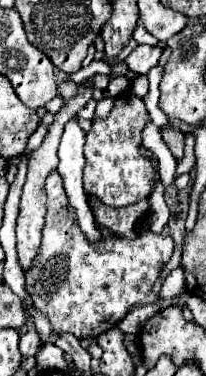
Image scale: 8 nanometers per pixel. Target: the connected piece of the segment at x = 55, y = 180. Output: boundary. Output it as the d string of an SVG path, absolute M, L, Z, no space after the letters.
M57 171L47 177L47 217L41 233L39 263L37 257L27 271L27 291L35 307L45 313L55 331L69 331L79 339L99 337L115 327L159 279L161 265L173 253L173 239L153 235L151 231L137 239L103 237L91 243L79 229L75 209L67 203L63 181Z

